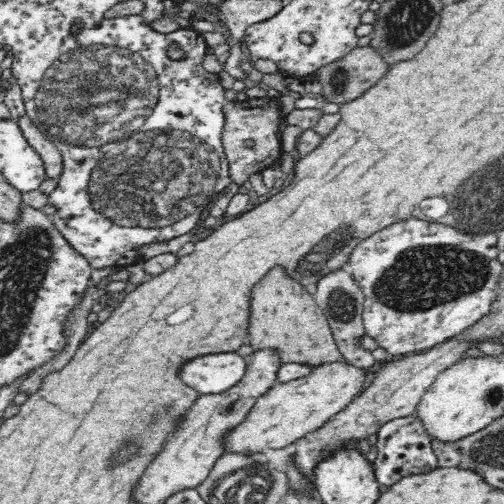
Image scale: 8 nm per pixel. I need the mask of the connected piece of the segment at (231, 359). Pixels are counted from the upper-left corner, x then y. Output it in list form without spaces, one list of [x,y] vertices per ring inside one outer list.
[[[237,353],[209,354],[186,366],[186,384],[201,395],[213,395],[232,389],[247,370],[245,357]]]

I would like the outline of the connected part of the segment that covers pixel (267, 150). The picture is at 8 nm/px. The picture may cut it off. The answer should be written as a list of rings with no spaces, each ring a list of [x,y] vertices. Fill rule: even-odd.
[[[252,98],[243,102],[226,102],[223,147],[229,162],[229,175],[237,185],[242,185],[255,172],[277,166],[282,152],[282,141],[278,132],[288,126],[287,117],[282,117],[279,98]],[[252,140],[254,146],[248,148],[246,142]]]

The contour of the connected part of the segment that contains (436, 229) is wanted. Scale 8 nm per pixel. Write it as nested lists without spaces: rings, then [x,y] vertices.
[[[410,218],[406,222],[398,222],[394,226],[388,226],[386,230],[380,230],[378,234],[374,234],[374,238],[366,240],[362,246],[354,250],[352,256],[350,256],[350,262],[348,262],[348,268],[352,268],[352,277],[365,297],[363,323],[367,335],[376,340],[378,346],[384,348],[390,357],[400,356],[408,353],[418,353],[425,348],[436,346],[444,339],[452,338],[462,330],[466,330],[466,327],[472,326],[474,322],[478,322],[478,319],[490,311],[491,302],[495,300],[496,296],[494,286],[498,285],[499,275],[503,270],[503,265],[497,260],[499,253],[498,240],[499,235],[496,234],[463,234],[454,230],[454,227],[442,225],[440,221],[430,222],[428,220],[424,222],[424,220],[416,220],[416,218]]]

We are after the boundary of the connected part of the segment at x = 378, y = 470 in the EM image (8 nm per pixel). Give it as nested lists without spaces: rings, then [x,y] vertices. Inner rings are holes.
[[[416,414],[387,422],[377,432],[377,456],[373,465],[376,480],[380,484],[392,486],[401,478],[413,474],[426,474],[438,468],[438,459],[434,454],[431,438],[426,429],[419,424]]]

